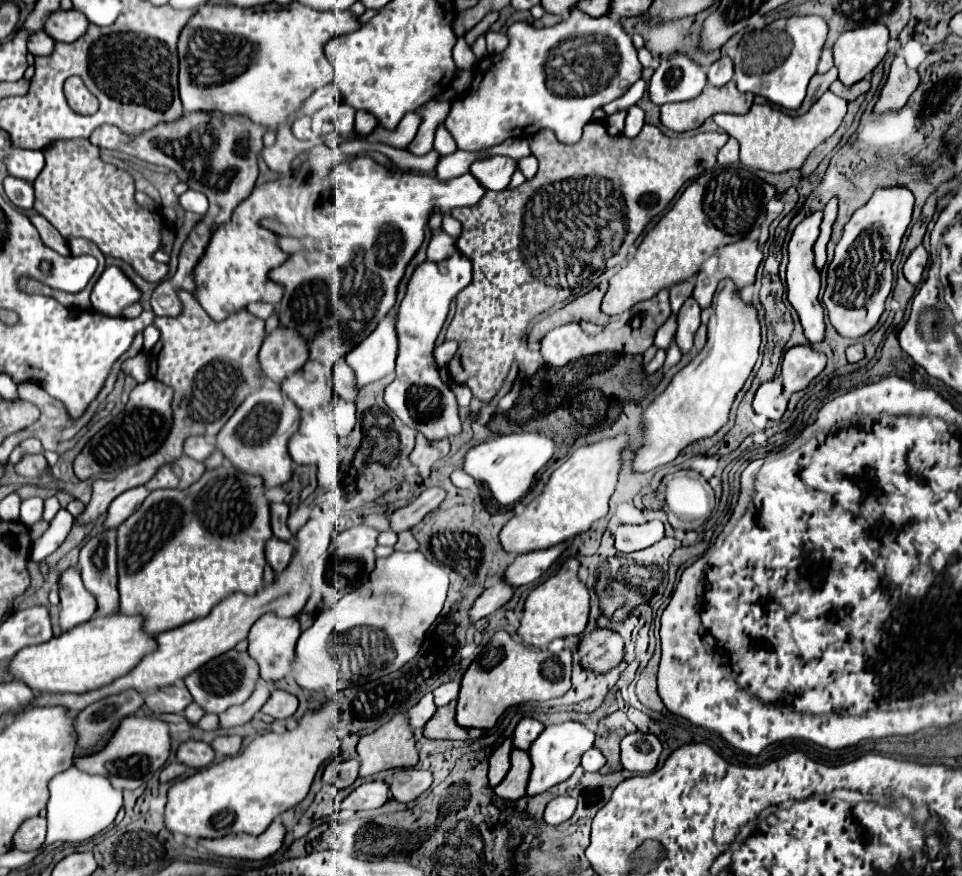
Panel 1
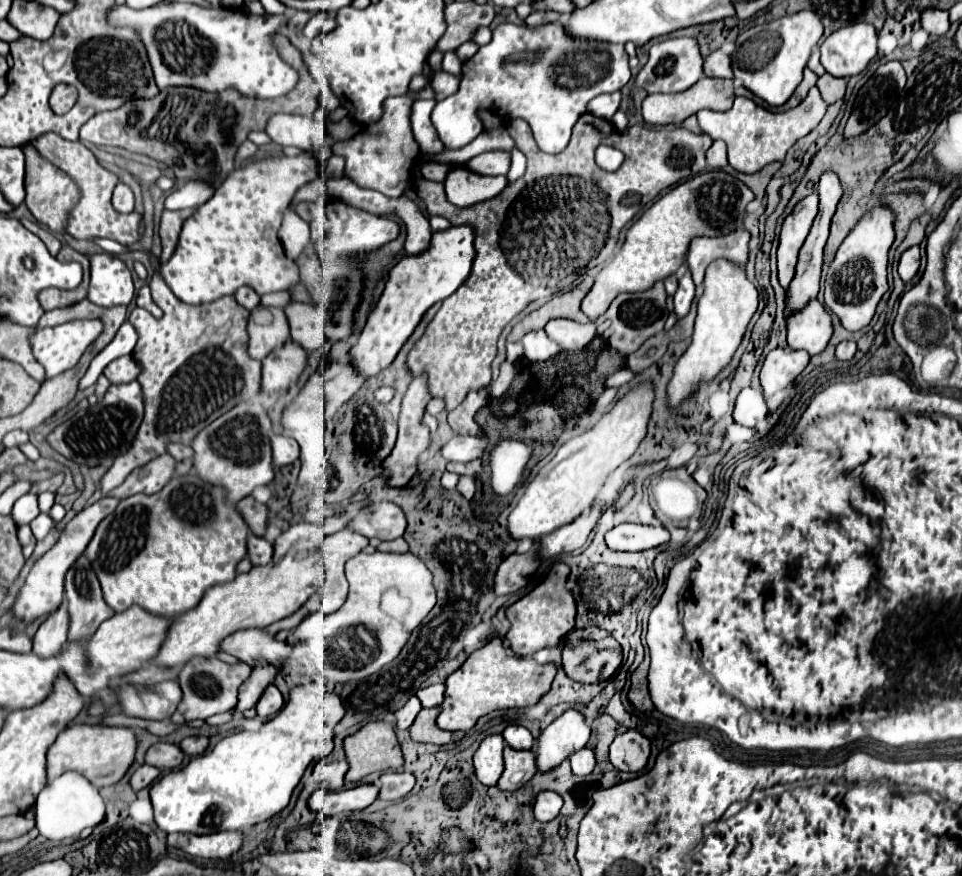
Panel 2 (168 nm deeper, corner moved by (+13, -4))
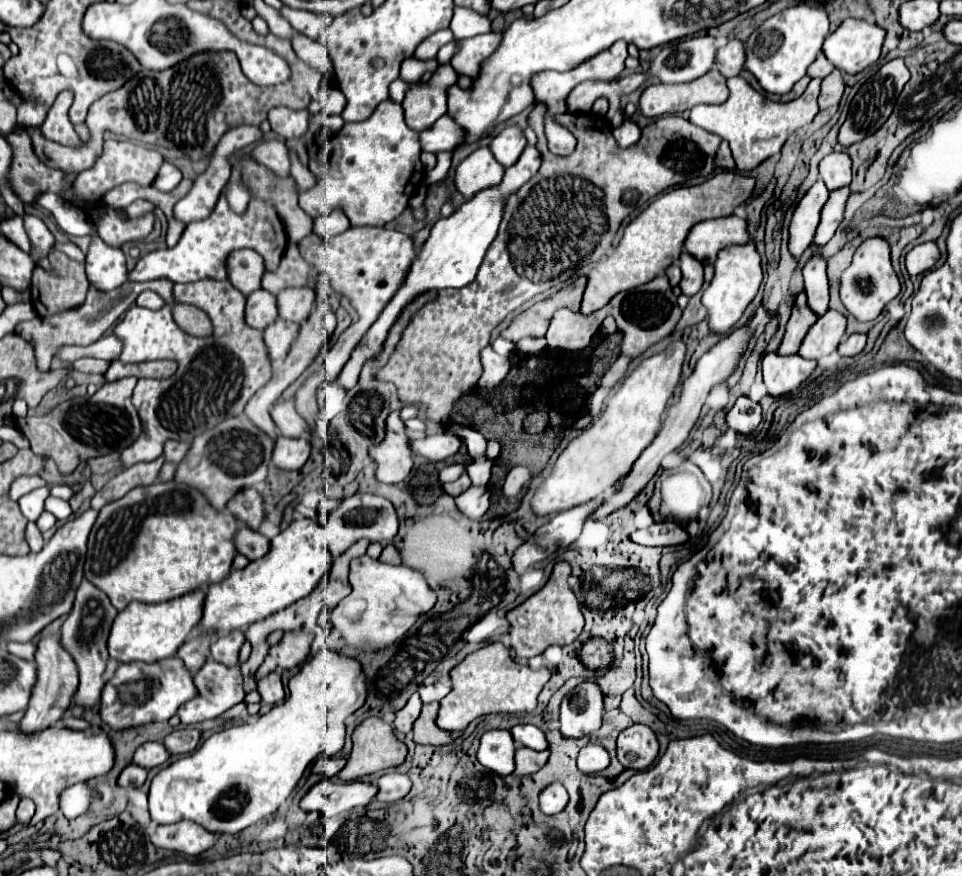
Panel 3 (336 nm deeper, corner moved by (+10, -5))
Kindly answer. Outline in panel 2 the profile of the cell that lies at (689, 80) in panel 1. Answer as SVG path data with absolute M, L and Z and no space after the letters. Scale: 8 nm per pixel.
M679 37L679 39L667 39L651 47L649 61L637 75L635 83L643 87L649 95L651 93L681 93L687 91L691 85L695 85L703 77L703 57L699 55L699 45L693 37Z

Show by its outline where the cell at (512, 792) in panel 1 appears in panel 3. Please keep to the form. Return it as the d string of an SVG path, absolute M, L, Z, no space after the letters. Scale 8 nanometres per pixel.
M520 746L516 750L516 770L514 770L514 774L528 776L528 774L538 772L548 762L548 756L550 756L550 750L536 752L532 748L522 748Z

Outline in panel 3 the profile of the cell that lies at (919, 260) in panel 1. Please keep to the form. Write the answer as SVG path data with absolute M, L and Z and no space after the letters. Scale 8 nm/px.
M924 242L914 246L908 256L906 256L906 268L910 272L912 278L916 278L918 274L930 270L940 258L940 250L936 246L936 242Z

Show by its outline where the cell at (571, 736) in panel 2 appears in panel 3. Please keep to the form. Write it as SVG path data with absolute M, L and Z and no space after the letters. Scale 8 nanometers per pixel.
M594 680L580 682L570 690L560 706L560 732L562 736L582 738L594 734L602 724L604 696Z

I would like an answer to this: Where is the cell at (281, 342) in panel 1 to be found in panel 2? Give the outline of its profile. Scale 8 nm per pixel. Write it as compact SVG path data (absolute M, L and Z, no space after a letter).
M269 307L255 309L249 317L249 355L255 361L263 361L275 349L291 341L289 323L283 309Z

